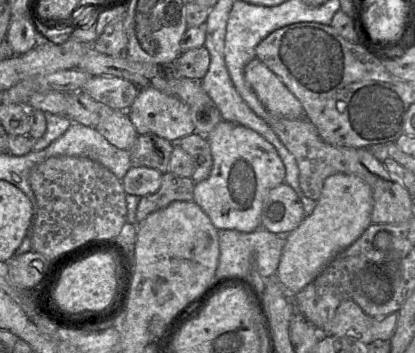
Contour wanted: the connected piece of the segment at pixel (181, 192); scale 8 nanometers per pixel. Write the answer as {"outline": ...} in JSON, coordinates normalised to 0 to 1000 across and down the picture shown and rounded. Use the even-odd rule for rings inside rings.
{"outline":[[[412,487],[395,493],[386,535],[371,550],[340,558],[328,598],[333,632],[419,569],[465,569],[467,527],[460,504],[434,501]]]}

